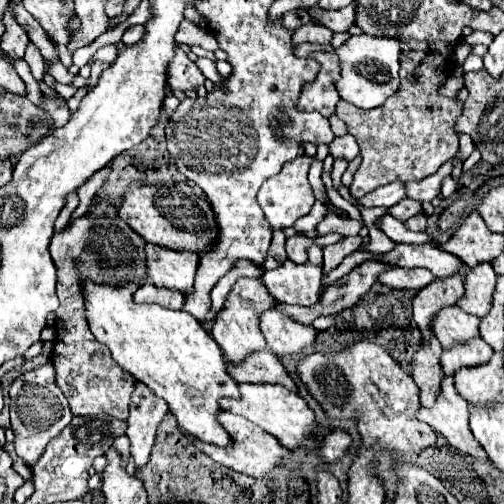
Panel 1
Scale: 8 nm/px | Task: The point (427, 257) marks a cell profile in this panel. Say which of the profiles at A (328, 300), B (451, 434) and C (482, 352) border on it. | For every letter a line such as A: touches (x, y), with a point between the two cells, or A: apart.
A: touches (387, 262)
B: apart
C: apart

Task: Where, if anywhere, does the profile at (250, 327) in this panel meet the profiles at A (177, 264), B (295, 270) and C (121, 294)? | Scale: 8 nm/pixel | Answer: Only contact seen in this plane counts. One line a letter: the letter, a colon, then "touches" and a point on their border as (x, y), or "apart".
A: apart
B: touches (268, 290)
C: touches (221, 348)

